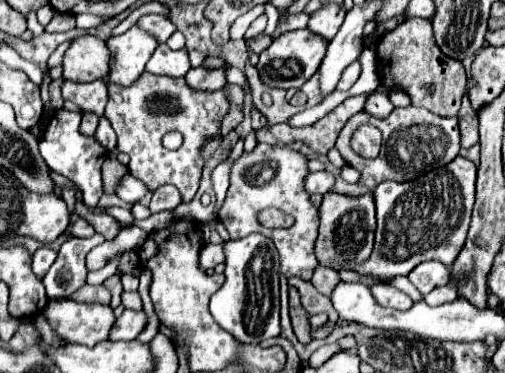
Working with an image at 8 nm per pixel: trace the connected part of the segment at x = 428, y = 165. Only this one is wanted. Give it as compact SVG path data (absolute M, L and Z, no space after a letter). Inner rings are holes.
M413 105L393 109L393 113L387 119L375 119L369 113L359 111L341 129L335 147L343 155L345 163L361 173L359 185L365 185L367 189L375 189L375 185L379 185L381 181L397 181L397 183L403 181L405 183L405 181L413 181L415 177L419 177L431 169L443 167L457 157L457 153L459 153L459 119L457 117L439 117L427 109L413 107ZM365 123L375 125L383 133L383 147L375 159L359 157L351 149L351 143L349 143L353 131Z

